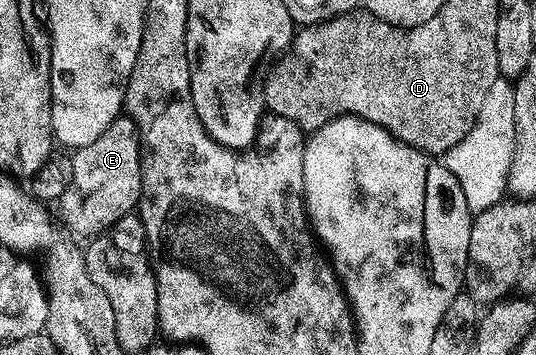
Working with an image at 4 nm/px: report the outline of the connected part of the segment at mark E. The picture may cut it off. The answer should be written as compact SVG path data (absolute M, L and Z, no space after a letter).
M129 117L114 119L89 145L78 148L70 156L71 180L65 193L57 200L59 215L71 231L94 237L108 231L122 215L132 214L143 193L143 174L139 164L139 132Z

